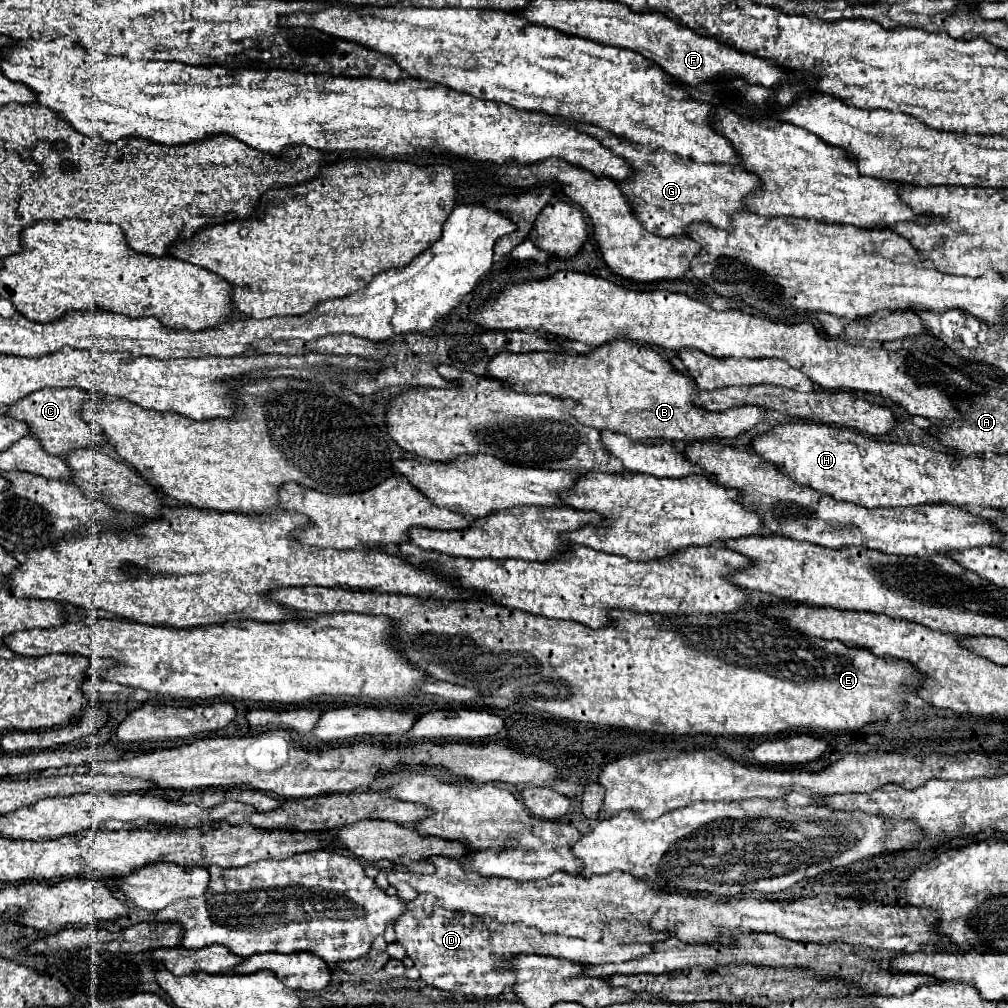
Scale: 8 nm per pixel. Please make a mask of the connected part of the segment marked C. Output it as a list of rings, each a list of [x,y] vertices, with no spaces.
[[[66,387],[66,389],[42,389],[38,393],[32,393],[30,397],[18,401],[18,405],[8,407],[8,415],[28,421],[32,427],[30,431],[42,441],[44,449],[52,455],[60,455],[64,457],[66,453],[80,449],[80,447],[90,447],[96,449],[98,445],[106,443],[106,437],[92,425],[86,423],[82,411],[84,411],[84,401],[90,401],[92,395],[82,391],[82,389],[74,389],[74,387]]]

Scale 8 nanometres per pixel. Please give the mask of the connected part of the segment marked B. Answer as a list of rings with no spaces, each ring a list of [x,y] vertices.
[[[616,339],[602,347],[598,347],[594,353],[588,355],[568,355],[568,353],[498,353],[490,361],[490,377],[500,379],[508,383],[512,389],[524,391],[524,393],[546,393],[560,399],[574,399],[578,401],[578,407],[574,407],[574,415],[578,421],[582,421],[588,427],[596,427],[600,431],[608,429],[614,433],[622,433],[632,439],[668,439],[668,441],[706,441],[712,437],[732,439],[740,433],[750,431],[756,423],[764,421],[764,409],[762,407],[734,407],[722,413],[706,411],[704,407],[694,405],[694,399],[698,397],[698,389],[694,385],[694,379],[688,373],[680,373],[666,359],[662,359],[656,351],[636,345],[628,339]]]

